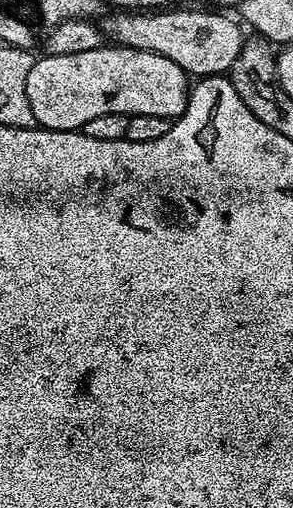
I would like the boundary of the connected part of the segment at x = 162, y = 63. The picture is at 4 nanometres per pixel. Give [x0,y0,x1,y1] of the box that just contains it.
[26,45,190,131]

